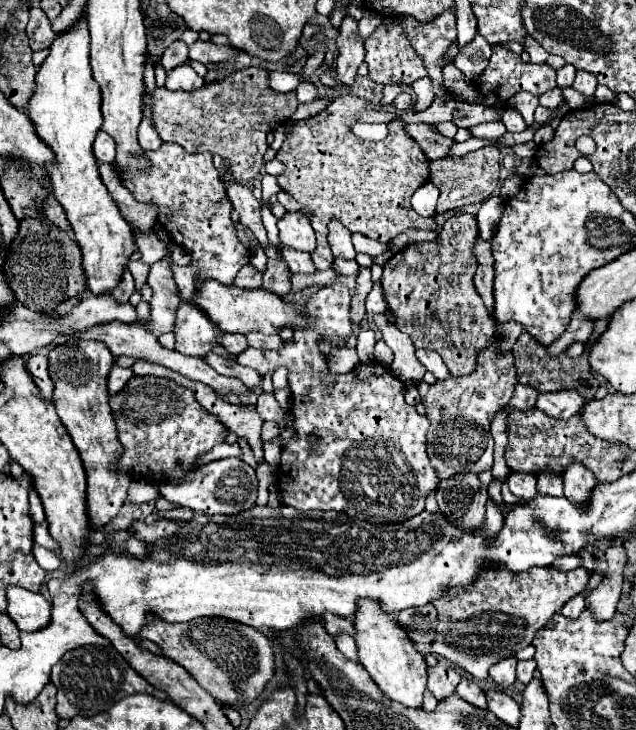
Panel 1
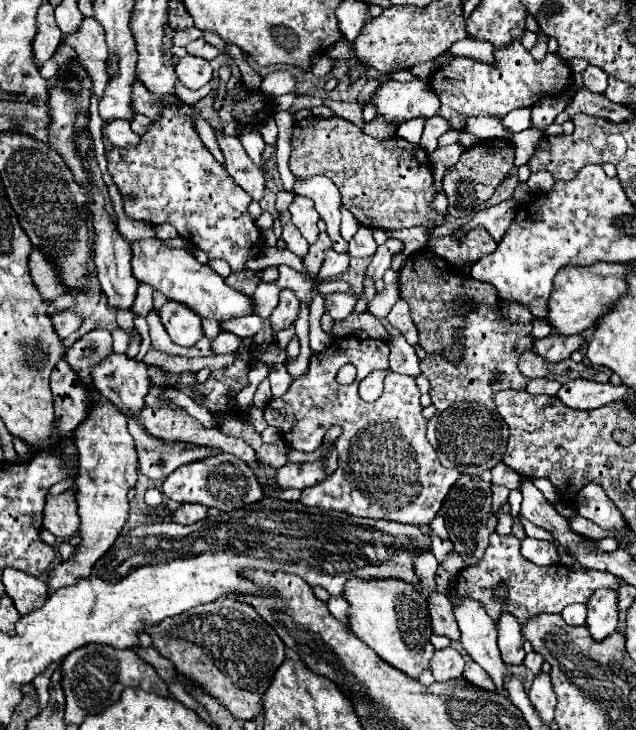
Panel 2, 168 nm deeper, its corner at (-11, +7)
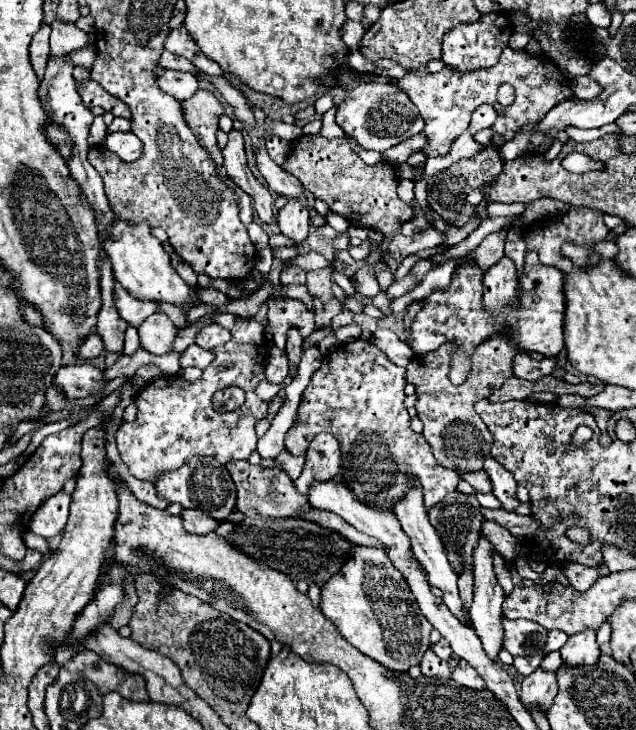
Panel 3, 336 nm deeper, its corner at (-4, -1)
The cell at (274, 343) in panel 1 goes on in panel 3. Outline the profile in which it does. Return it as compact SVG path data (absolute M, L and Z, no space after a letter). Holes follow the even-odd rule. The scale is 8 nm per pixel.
M210 324L210 326L204 326L204 328L198 332L196 344L202 346L202 348L206 348L206 350L212 350L212 348L216 348L216 346L220 346L220 344L226 344L230 338L232 338L230 330L222 328L220 324Z

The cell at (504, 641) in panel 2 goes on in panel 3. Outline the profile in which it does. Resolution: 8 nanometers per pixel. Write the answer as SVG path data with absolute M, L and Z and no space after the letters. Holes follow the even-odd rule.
M482 538L480 544L476 546L476 554L474 554L474 602L470 606L470 618L472 618L472 628L476 630L476 634L482 640L482 648L488 654L488 658L498 660L498 654L502 650L502 642L504 642L504 626L502 626L502 602L504 602L504 590L502 586L496 582L494 576L494 568L492 568L492 544Z

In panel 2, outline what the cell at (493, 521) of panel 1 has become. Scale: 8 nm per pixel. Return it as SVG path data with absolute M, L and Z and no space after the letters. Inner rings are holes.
M491 534L491 542L485 550L485 556L481 562L473 568L463 568L455 580L455 586L451 590L451 600L459 596L471 596L479 602L483 602L487 614L497 620L501 614L503 604L499 604L493 598L493 588L495 584L505 582L509 590L509 598L505 600L505 608L521 622L525 624L531 616L537 616L541 612L561 612L565 606L573 602L585 604L595 590L599 588L611 588L619 590L619 578L611 576L609 572L599 572L599 570L587 570L587 572L577 572L569 566L561 564L551 564L551 566L537 566L525 560L519 552L519 540L515 536L499 536Z

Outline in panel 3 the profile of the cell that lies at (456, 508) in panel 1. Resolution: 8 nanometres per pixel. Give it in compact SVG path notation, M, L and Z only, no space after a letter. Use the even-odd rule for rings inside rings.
M454 490L440 504L436 504L428 514L430 514L430 524L436 528L444 546L450 552L456 552L462 558L462 574L460 574L460 580L458 580L458 590L460 590L460 598L464 602L464 610L468 610L470 604L472 604L472 586L474 586L472 552L482 538L482 522L484 522L482 506L480 506L480 502L476 500L474 494L462 494L462 492Z

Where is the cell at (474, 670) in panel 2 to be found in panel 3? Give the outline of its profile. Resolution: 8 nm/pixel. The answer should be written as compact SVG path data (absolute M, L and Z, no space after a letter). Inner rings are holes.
M460 660L460 662L458 662L458 666L452 670L452 678L454 678L458 684L462 684L462 686L466 686L466 688L472 688L472 690L484 690L484 688L486 688L482 676L480 676L466 660Z

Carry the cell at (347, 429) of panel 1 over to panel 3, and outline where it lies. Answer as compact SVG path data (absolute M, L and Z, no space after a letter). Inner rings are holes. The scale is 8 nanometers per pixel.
M366 340L336 346L322 358L298 406L296 424L286 432L286 450L302 456L316 434L328 432L340 442L340 476L344 484L366 504L382 510L394 510L404 500L412 484L420 482L424 506L430 510L448 492L456 490L460 476L442 468L424 440L410 428L410 416L404 406L406 370L392 364L388 356Z

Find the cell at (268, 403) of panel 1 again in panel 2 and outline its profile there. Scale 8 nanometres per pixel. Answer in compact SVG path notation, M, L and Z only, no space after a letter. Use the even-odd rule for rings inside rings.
M275 364L269 372L269 382L271 382L271 392L273 392L273 398L279 398L287 392L289 384L291 384L291 376L287 374L287 368L285 364Z

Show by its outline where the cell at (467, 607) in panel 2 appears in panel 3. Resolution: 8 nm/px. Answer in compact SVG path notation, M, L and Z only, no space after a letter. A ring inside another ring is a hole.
M416 484L416 486L412 488L412 492L408 492L408 496L404 498L404 502L396 504L394 514L396 514L396 518L400 520L404 532L410 536L410 540L412 540L412 550L416 552L416 558L420 560L420 564L424 566L424 570L428 572L428 580L430 580L430 584L442 590L442 594L444 594L442 600L444 600L444 604L448 606L448 610L450 610L456 618L464 620L464 614L466 614L466 612L464 612L464 604L462 604L462 600L460 600L460 596L458 596L458 584L456 584L456 582L458 582L458 574L454 572L452 564L448 562L448 556L446 556L444 544L442 544L440 536L436 534L434 526L432 526L430 520L428 520L428 512L426 512L424 502L422 502L420 484Z

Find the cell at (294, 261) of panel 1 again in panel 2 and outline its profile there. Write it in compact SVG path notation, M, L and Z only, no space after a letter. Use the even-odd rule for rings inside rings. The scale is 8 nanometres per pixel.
M287 210L279 212L277 216L279 216L281 226L283 226L283 240L285 240L287 248L289 248L291 252L295 252L299 258L303 258L303 256L307 254L307 250L309 250L307 240L303 240L301 232L291 224L291 218L289 218L289 212L287 212Z

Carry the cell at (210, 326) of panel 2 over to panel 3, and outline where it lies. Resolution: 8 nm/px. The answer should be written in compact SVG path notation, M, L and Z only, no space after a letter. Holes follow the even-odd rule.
M160 302L158 305L160 310L164 312L178 328L184 328L187 316L181 311L180 308L166 302Z

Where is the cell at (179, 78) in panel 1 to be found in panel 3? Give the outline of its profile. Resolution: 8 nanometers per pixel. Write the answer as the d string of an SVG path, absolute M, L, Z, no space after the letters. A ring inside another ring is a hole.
M166 70L166 74L158 78L158 84L160 88L164 88L164 92L172 94L176 100L188 100L200 88L200 82L194 74L180 70Z

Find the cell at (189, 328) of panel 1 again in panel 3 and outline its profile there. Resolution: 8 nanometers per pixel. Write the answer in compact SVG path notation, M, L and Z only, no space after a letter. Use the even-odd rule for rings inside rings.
M154 312L140 324L140 346L146 348L152 354L166 354L172 350L172 342L178 336L176 324L164 314L164 312Z

